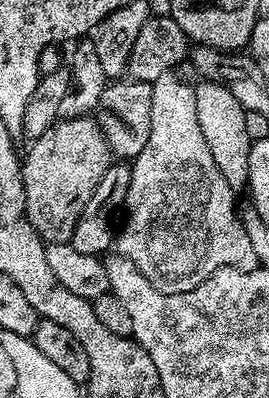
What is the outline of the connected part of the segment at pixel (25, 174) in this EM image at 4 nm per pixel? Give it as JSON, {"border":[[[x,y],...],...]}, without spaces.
{"border":[[[92,115],[65,117],[29,145],[32,146],[28,154],[23,154],[20,166],[26,220],[45,243],[62,245],[71,242],[74,227],[110,164],[110,150],[100,125]]]}

